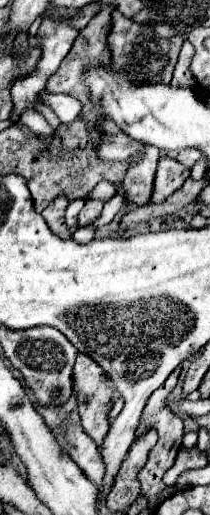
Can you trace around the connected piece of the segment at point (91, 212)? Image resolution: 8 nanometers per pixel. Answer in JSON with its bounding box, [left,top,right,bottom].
[79,200,103,226]

